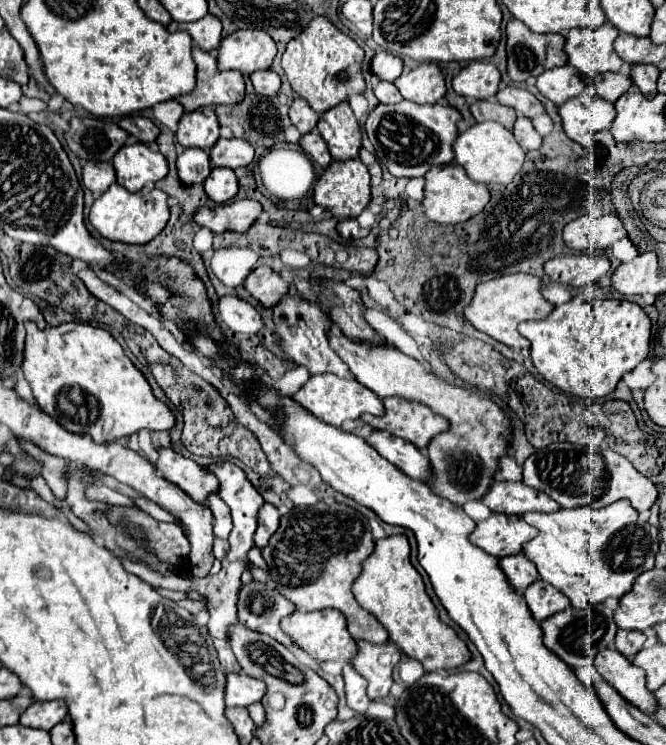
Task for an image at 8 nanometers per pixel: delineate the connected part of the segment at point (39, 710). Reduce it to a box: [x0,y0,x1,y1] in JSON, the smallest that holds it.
[20,701,68,729]

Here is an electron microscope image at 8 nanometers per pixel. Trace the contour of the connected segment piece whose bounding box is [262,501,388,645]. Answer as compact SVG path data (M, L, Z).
M320 501L310 507L294 507L290 513L282 515L278 531L262 549L262 557L268 563L268 575L274 581L276 591L290 599L296 609L340 609L346 615L348 631L354 639L366 639L382 645L388 641L388 631L382 629L370 613L364 613L352 595L352 583L362 573L362 561L372 551L372 529L362 513L346 505L326 505Z

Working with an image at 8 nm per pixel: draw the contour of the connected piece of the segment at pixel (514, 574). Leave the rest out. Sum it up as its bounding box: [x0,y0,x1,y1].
[500,553,538,591]

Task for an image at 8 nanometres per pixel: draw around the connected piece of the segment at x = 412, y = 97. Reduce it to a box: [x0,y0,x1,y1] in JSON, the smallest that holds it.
[394,63,446,103]

